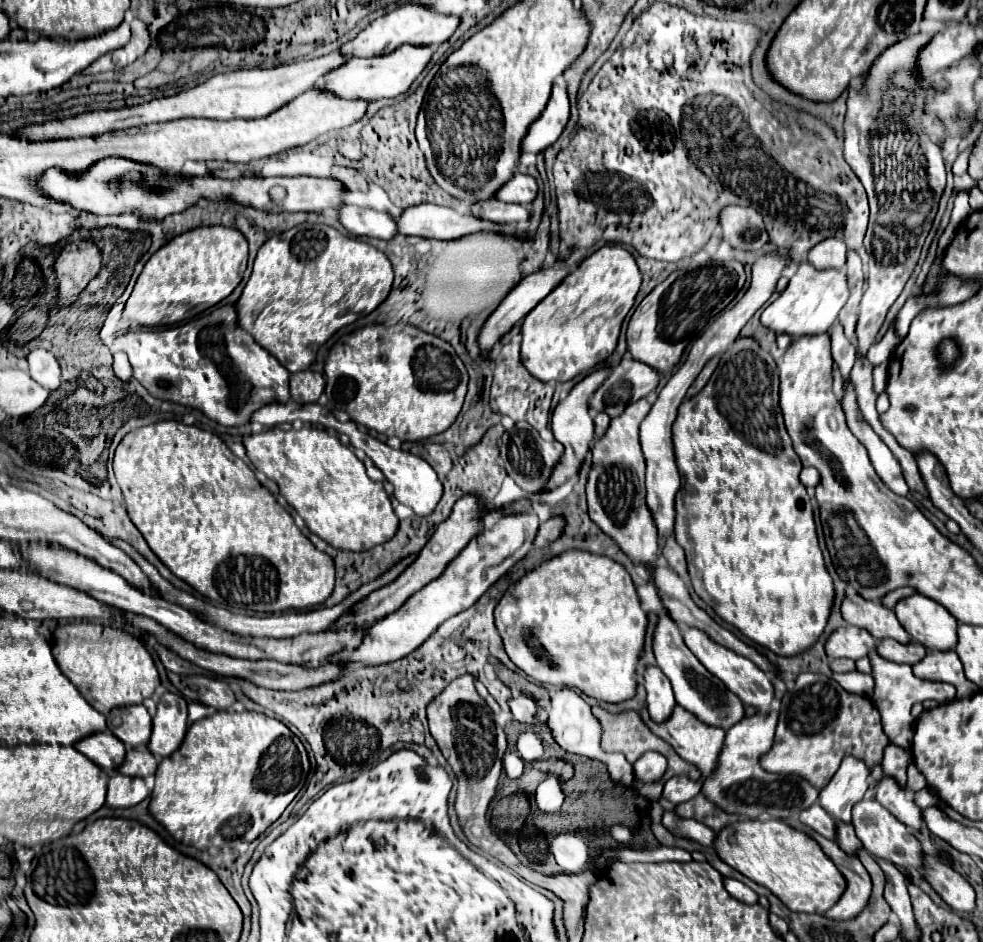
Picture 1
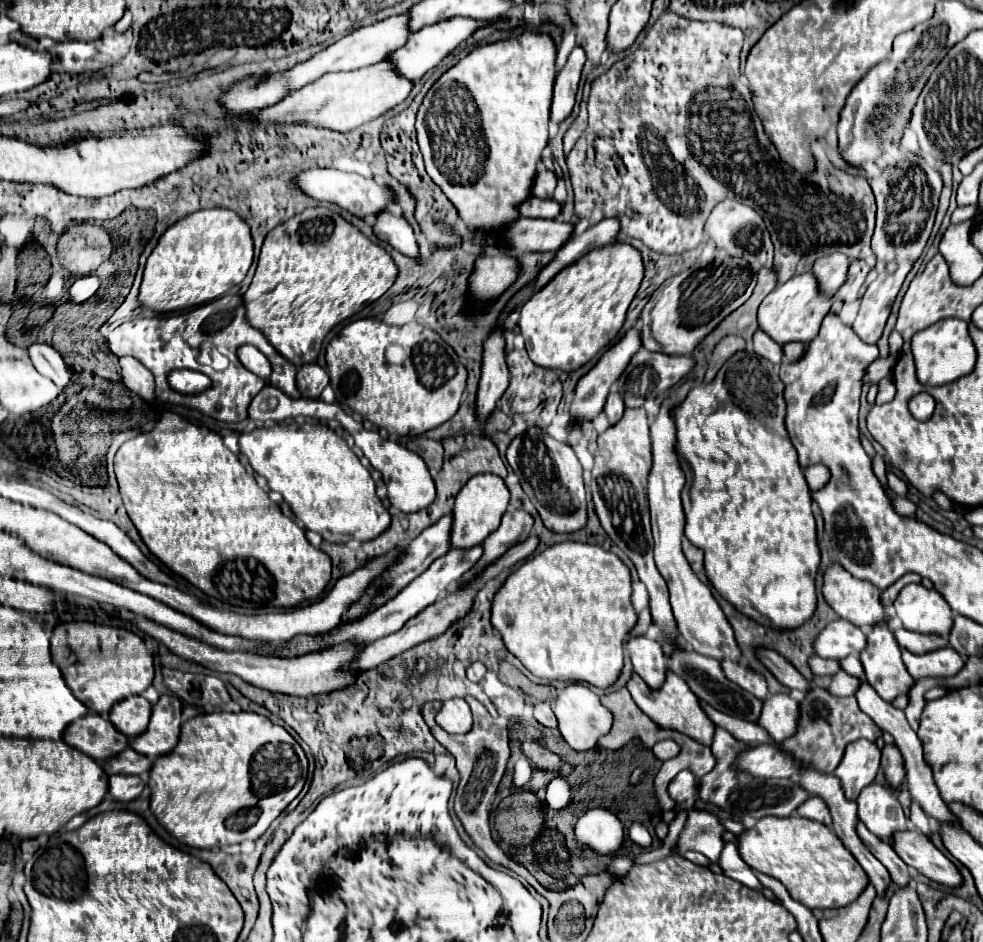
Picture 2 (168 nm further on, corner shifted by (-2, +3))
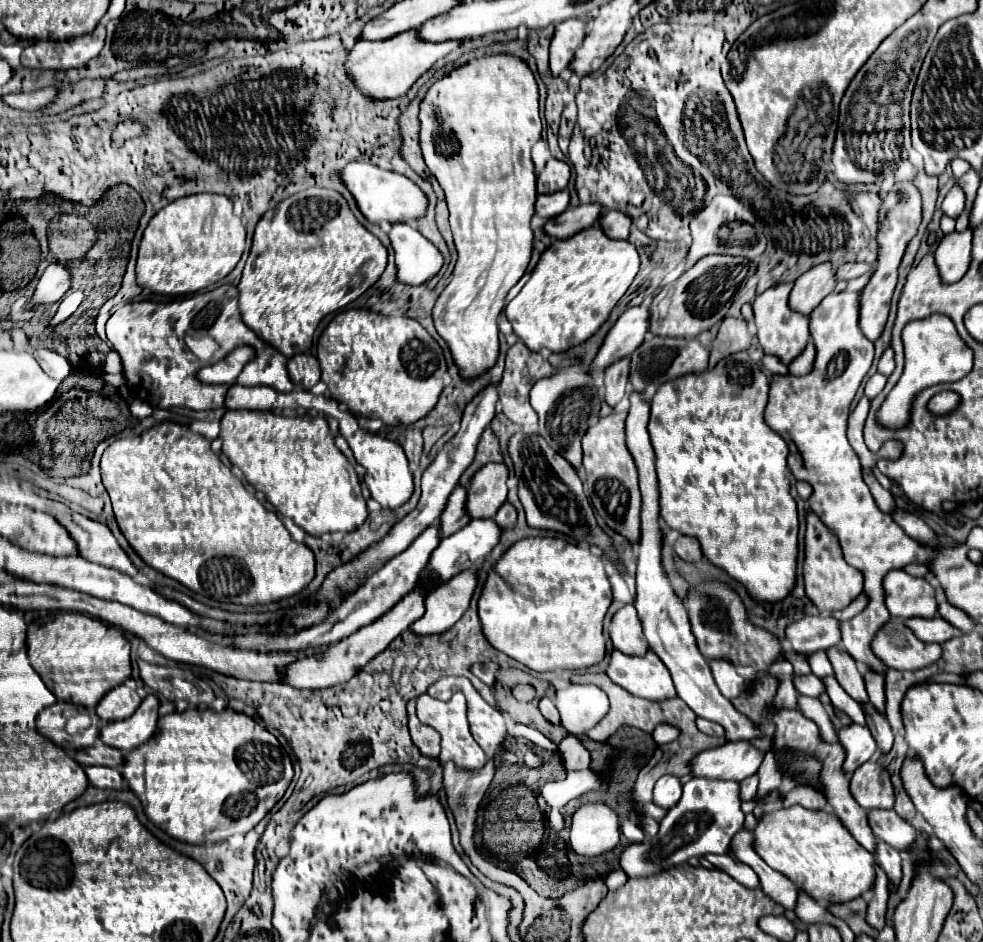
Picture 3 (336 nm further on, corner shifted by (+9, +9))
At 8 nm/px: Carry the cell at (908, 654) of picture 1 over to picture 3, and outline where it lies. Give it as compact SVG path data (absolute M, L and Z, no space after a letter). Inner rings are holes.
M934 617L934 619L908 619L908 621L904 621L904 625L908 629L912 629L914 635L922 643L940 643L942 645L958 633L954 627L948 627L948 623L944 623L944 619L940 619L940 617Z

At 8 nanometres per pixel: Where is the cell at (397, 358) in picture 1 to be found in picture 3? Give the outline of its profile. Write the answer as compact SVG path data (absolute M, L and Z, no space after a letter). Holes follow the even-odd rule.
M348 309L338 313L318 339L318 361L322 367L322 381L336 401L344 403L348 411L356 415L382 419L386 425L412 425L426 417L438 403L444 389L442 377L448 371L440 345L418 321L404 315L384 317L370 309Z

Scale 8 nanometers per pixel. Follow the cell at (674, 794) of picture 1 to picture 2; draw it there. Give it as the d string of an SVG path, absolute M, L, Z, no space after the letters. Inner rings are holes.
M681 771L671 783L669 783L669 795L675 803L683 803L689 797L693 797L697 791L697 779L691 771Z

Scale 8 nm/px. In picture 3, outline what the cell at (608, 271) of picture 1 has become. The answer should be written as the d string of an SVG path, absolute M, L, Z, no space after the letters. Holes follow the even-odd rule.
M592 225L592 227L576 233L572 239L554 241L552 247L548 251L544 251L536 269L530 273L530 279L526 281L526 285L506 305L506 317L508 317L514 333L522 339L522 343L530 351L548 349L552 353L564 353L564 351L588 341L602 327L602 323L608 319L612 307L626 293L632 279L636 277L638 265L640 265L640 259L638 259L636 247L630 241L610 239L602 233L600 227Z

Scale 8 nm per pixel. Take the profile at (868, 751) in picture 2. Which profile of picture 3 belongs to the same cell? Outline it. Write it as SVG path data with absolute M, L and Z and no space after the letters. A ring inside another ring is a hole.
M862 725L844 727L844 731L838 731L838 739L846 753L846 759L842 763L842 769L846 775L852 775L862 763L872 759L876 753L876 743L868 727L862 727Z

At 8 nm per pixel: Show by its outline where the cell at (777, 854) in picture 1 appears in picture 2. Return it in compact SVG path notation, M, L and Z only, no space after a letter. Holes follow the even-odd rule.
M799 815L763 817L739 835L737 841L739 853L751 869L779 879L793 899L803 901L809 909L845 907L869 885L867 873L855 861L853 853L823 823Z

